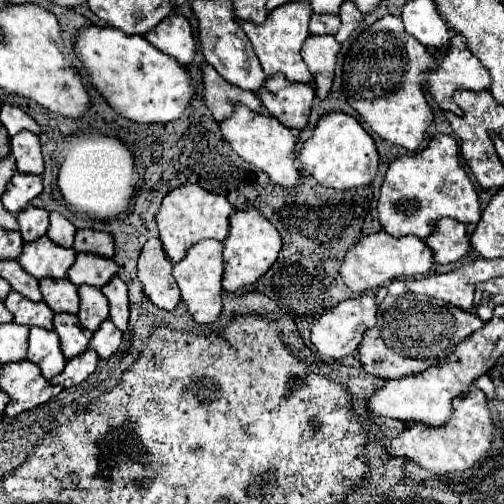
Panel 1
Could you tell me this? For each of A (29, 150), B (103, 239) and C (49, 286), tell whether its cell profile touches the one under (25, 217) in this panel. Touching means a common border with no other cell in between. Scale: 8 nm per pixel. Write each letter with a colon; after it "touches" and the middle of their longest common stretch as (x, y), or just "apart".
A: apart
B: apart
C: apart

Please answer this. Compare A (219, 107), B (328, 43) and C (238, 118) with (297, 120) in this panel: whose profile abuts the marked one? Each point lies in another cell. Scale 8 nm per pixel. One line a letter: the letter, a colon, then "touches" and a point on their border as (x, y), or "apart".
A: touches (261, 102)
B: touches (314, 91)
C: touches (278, 120)

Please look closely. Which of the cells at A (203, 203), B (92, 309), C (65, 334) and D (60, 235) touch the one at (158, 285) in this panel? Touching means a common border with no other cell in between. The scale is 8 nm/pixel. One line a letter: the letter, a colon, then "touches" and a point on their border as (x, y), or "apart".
A: touches (164, 250)
B: apart
C: apart
D: apart

